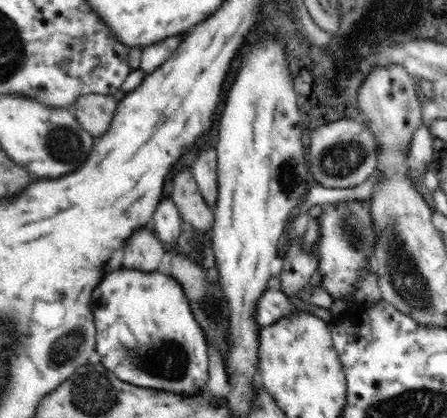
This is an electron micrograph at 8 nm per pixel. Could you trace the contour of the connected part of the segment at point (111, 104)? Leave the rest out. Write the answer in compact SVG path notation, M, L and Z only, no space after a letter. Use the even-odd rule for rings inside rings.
M82 95L72 107L80 125L94 138L101 136L114 117L117 101L113 95Z

